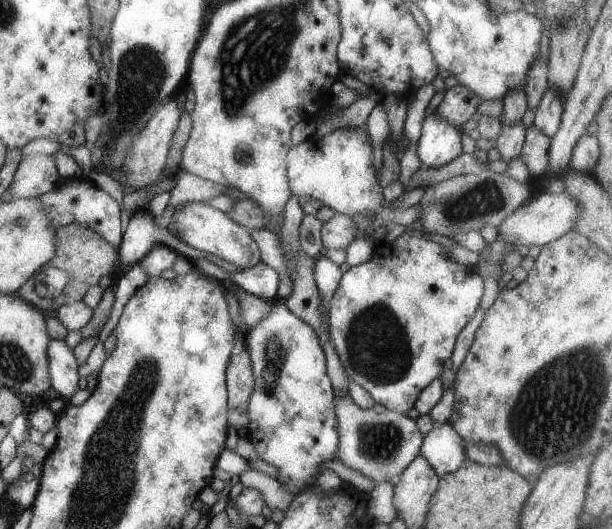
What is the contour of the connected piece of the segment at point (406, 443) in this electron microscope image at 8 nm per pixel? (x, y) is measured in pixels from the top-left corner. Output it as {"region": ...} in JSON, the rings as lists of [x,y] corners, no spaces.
{"region":[[[349,395],[335,396],[334,411],[339,435],[334,460],[371,478],[376,486],[395,484],[407,466],[420,455],[424,434],[419,430],[416,420],[407,414],[389,409],[379,414],[372,408],[361,408]]]}

